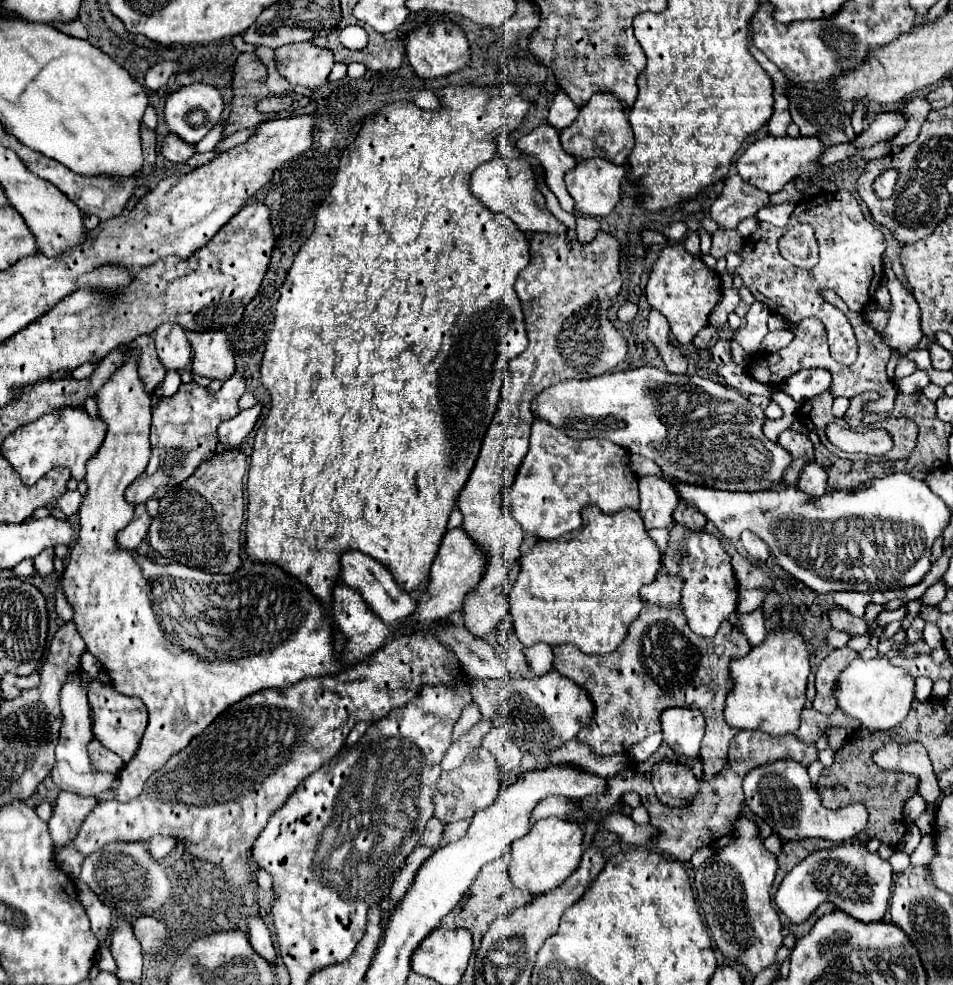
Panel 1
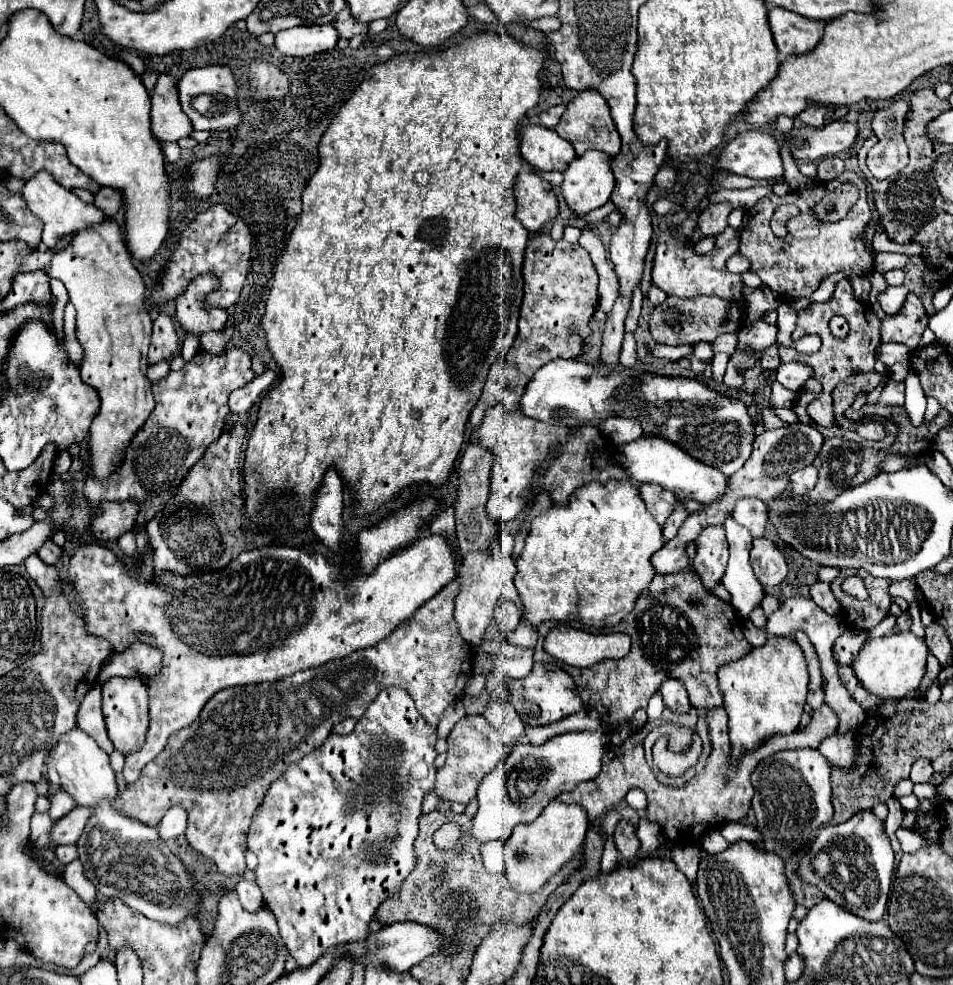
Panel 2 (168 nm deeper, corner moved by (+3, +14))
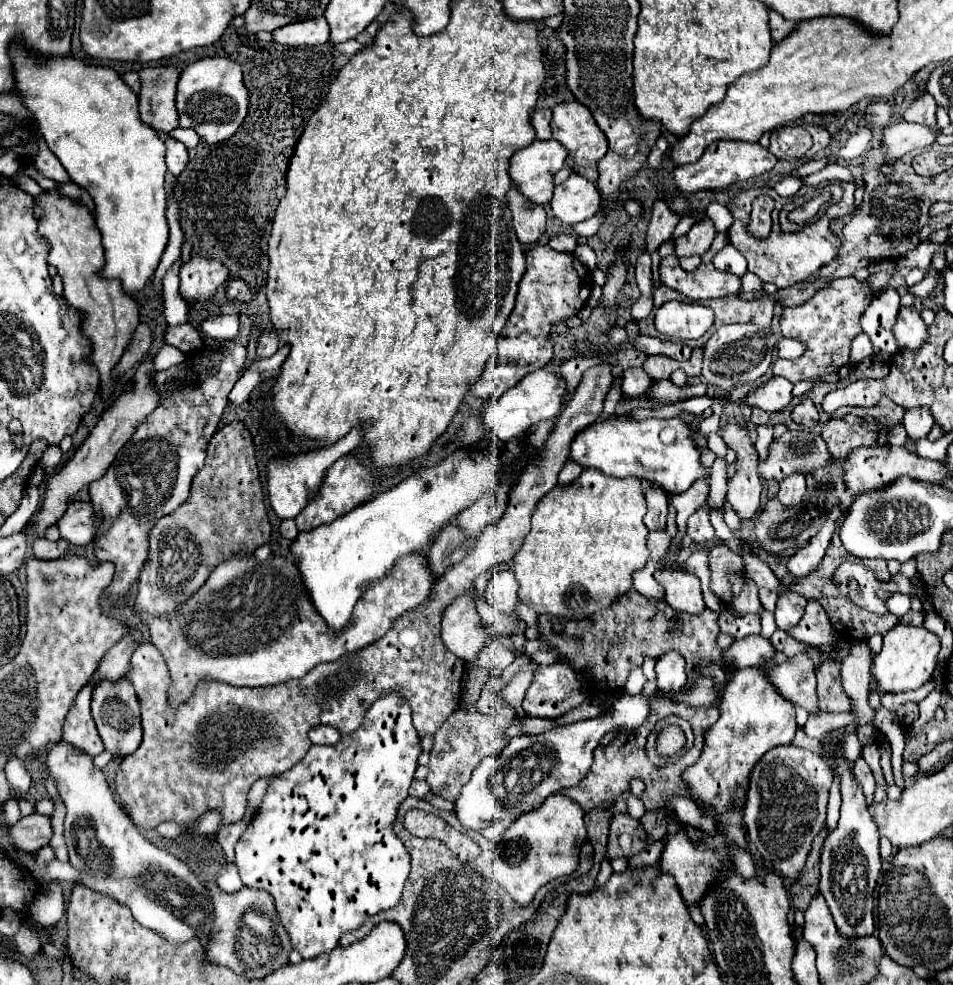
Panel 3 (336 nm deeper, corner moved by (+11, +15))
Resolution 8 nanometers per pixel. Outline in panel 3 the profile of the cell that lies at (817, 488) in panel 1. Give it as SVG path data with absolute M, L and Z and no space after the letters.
M791 475L791 477L781 481L781 489L777 493L777 499L785 507L793 507L801 501L803 495L805 495L805 477L803 475Z

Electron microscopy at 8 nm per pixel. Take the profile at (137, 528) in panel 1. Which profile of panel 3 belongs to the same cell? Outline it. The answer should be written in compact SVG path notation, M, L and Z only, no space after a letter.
M71 501L69 509L63 513L61 521L57 521L59 533L73 545L87 545L95 535L95 511L87 501Z

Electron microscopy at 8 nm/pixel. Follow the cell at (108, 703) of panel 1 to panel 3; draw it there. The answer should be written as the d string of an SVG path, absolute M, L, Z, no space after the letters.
M119 679L97 683L91 699L91 715L103 739L105 751L109 751L113 757L127 757L141 745L141 713L131 681Z

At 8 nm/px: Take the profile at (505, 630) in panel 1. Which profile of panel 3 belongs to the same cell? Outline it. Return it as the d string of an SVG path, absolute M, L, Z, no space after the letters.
M509 569L509 571L499 571L495 573L491 579L489 579L489 589L485 593L487 601L499 609L501 613L511 613L517 605L517 591L519 591L519 585L517 585L517 577L515 573Z

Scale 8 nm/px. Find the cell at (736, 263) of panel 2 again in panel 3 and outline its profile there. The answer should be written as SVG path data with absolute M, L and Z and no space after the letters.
M727 243L727 245L713 257L713 265L715 265L719 271L733 273L733 275L737 275L737 277L743 277L745 271L747 271L747 261L745 261L745 257L743 257L731 243Z

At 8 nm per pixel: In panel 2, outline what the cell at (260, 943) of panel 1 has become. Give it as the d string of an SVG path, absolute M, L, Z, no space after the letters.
M241 878L235 892L239 896L241 906L245 906L245 910L249 910L249 912L263 910L263 896L261 896L261 890L259 890L257 884L247 882L245 878Z

